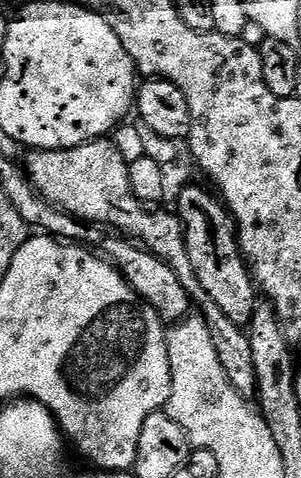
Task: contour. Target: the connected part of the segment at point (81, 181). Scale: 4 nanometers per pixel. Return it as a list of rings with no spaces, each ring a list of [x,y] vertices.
[[[111,138],[92,139],[70,149],[61,151],[29,150],[26,174],[36,194],[51,203],[53,207],[71,215],[85,224],[105,223],[113,227],[113,232],[123,238],[135,241],[139,246],[154,253],[174,273],[178,273],[178,281],[182,281],[186,293],[190,293],[195,310],[206,321],[206,329],[210,329],[210,341],[214,341],[214,350],[218,352],[218,361],[222,361],[222,369],[226,369],[226,377],[230,385],[244,399],[252,401],[257,398],[256,374],[254,373],[254,356],[250,350],[247,330],[241,324],[230,321],[222,309],[218,309],[214,297],[202,289],[202,281],[194,273],[194,265],[190,265],[190,253],[184,240],[184,223],[179,214],[171,210],[149,209],[144,202],[130,189],[130,173],[128,162],[122,157]]]

